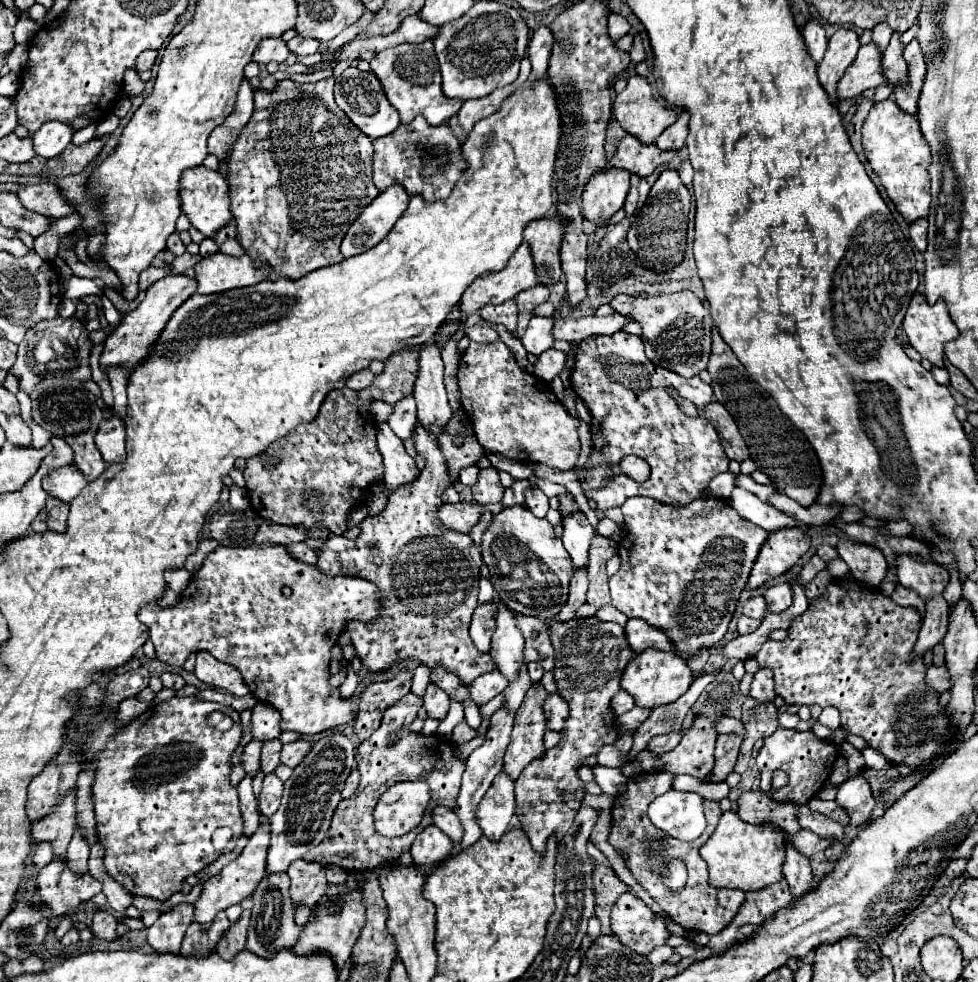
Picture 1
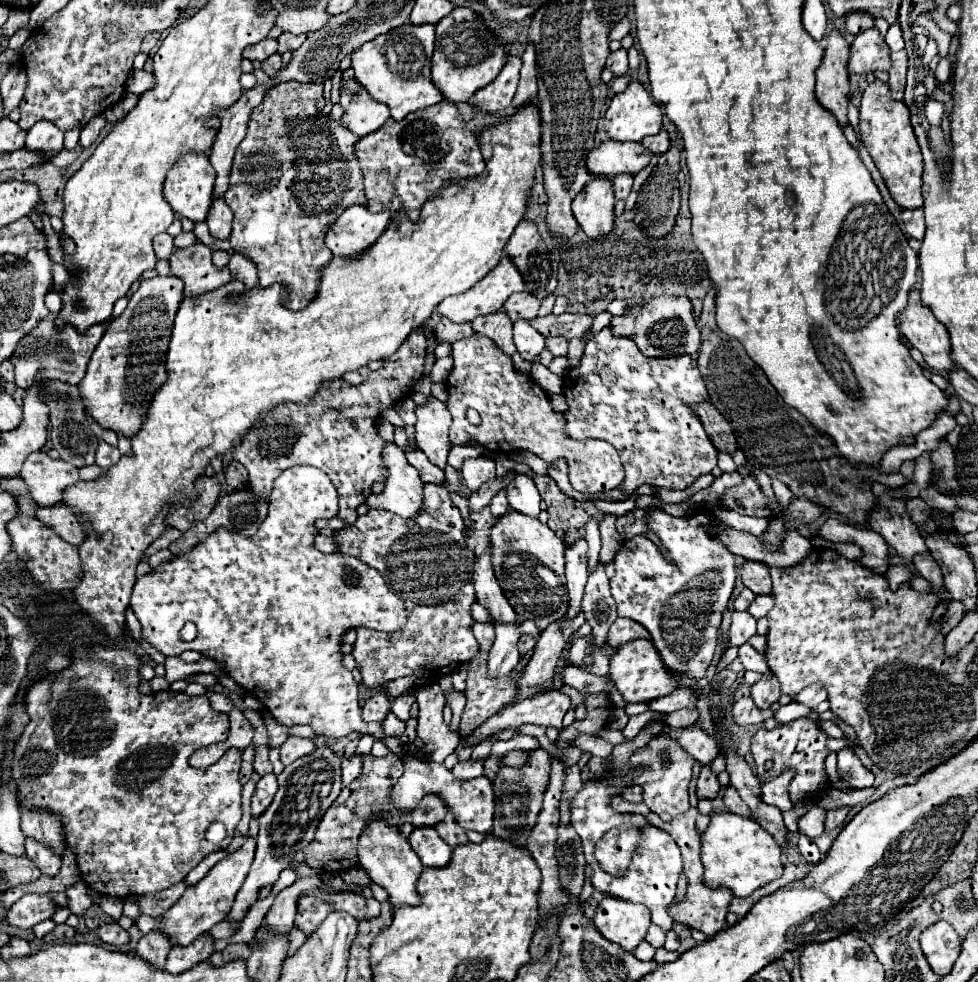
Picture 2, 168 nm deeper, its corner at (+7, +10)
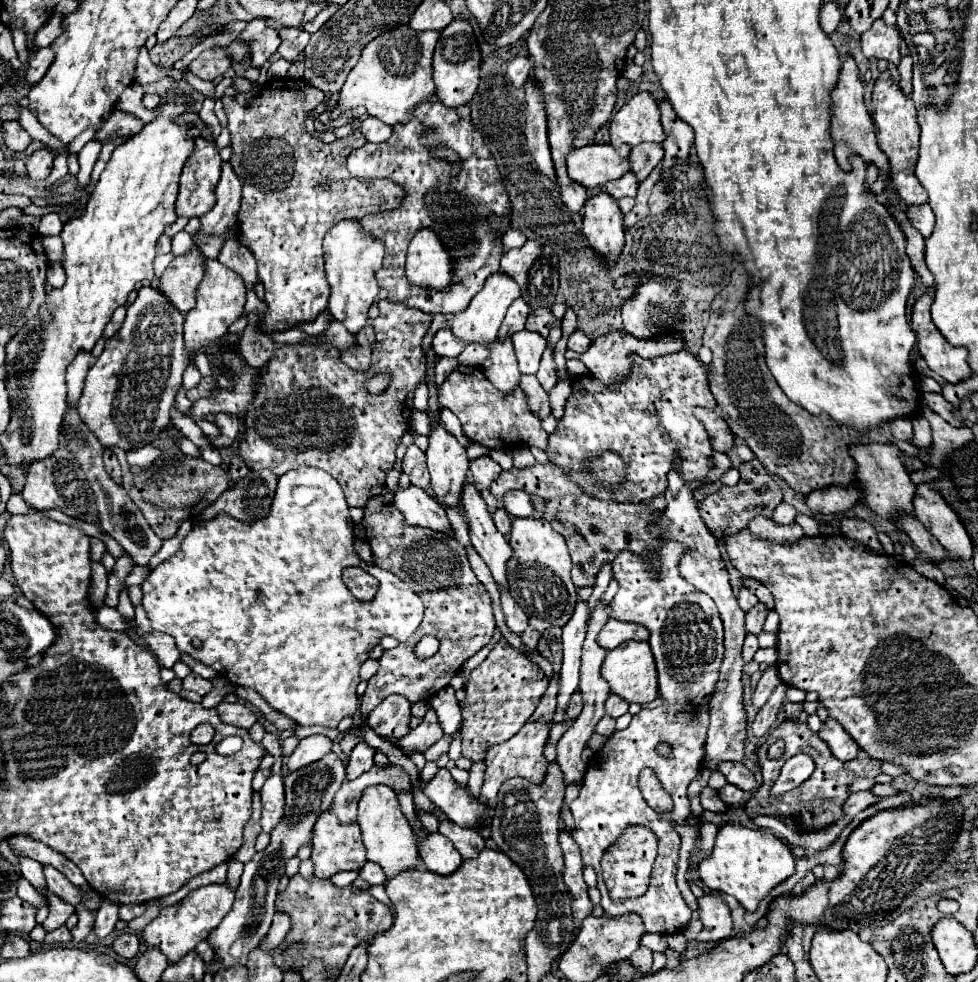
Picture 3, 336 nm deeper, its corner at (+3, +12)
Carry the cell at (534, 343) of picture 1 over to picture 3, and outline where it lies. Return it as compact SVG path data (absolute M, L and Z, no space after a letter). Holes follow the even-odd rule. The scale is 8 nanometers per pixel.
M520 330L512 336L512 344L516 350L516 360L522 374L536 374L542 352L546 348L546 338L536 332Z

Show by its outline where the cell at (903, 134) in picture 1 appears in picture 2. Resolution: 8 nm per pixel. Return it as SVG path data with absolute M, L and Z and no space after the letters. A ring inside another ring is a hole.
M874 80L868 84L860 104L860 140L868 148L876 168L880 170L894 202L900 208L922 206L922 154L916 134L910 126L910 112L904 102L890 96L888 84Z

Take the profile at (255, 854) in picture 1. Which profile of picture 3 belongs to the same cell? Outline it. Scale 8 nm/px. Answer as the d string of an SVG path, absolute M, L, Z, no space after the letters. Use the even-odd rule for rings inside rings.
M210 884L196 888L182 902L162 908L160 914L144 928L142 940L148 948L158 948L168 958L168 962L174 964L192 952L200 940L208 938L208 932L212 932L212 928L216 928L216 924L220 924L220 920L228 914L228 908L232 908L232 900L234 890L228 884Z

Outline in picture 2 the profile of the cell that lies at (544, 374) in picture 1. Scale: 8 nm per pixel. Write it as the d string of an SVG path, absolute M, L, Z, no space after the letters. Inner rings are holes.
M546 338L546 348L554 356L566 356L566 352L568 352L568 340L564 340L564 338Z

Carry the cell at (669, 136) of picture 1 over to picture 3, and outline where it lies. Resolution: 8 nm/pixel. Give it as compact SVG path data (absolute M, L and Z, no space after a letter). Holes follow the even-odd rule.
M638 144L630 150L630 162L632 162L632 172L636 174L636 180L642 182L654 166L662 160L664 150L660 144Z

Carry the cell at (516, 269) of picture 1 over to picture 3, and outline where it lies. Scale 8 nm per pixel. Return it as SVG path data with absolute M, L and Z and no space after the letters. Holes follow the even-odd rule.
M498 272L494 276L490 276L484 284L484 288L472 298L470 306L464 310L464 312L458 312L456 316L452 316L452 324L450 324L450 330L456 332L456 338L462 340L462 342L468 342L468 344L482 344L482 346L488 346L496 340L496 334L498 334L498 328L504 320L504 314L506 310L510 308L510 304L520 296L520 288L516 286L516 282L512 282L506 274Z

